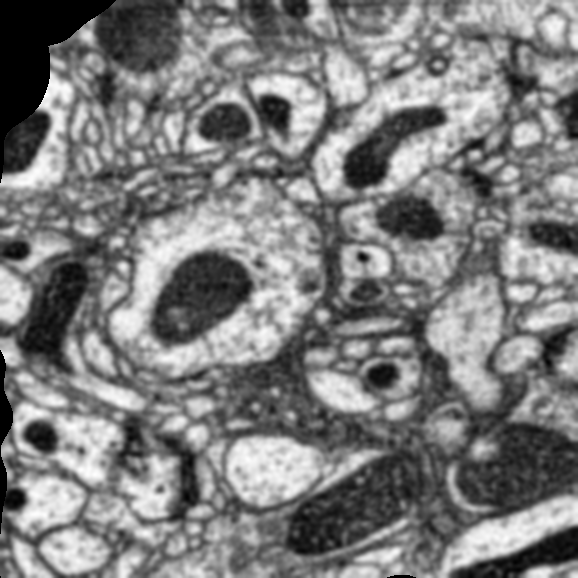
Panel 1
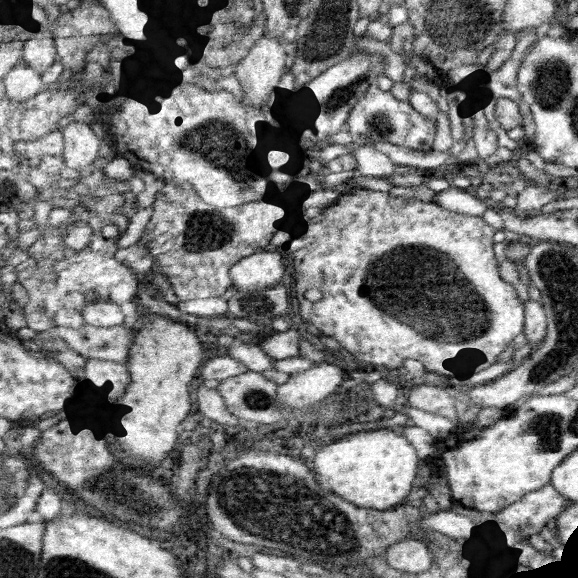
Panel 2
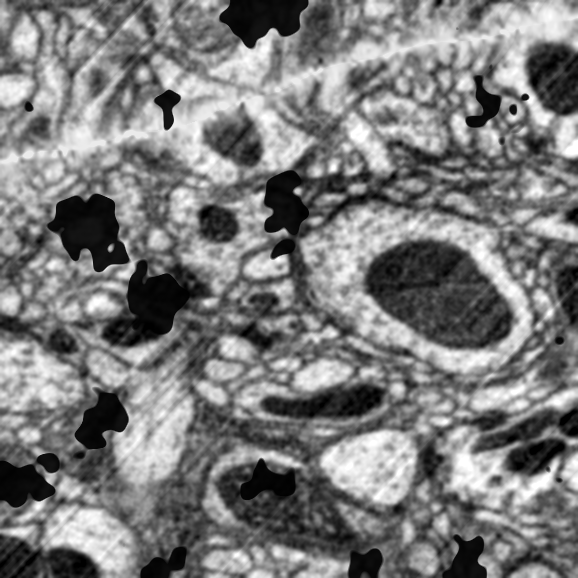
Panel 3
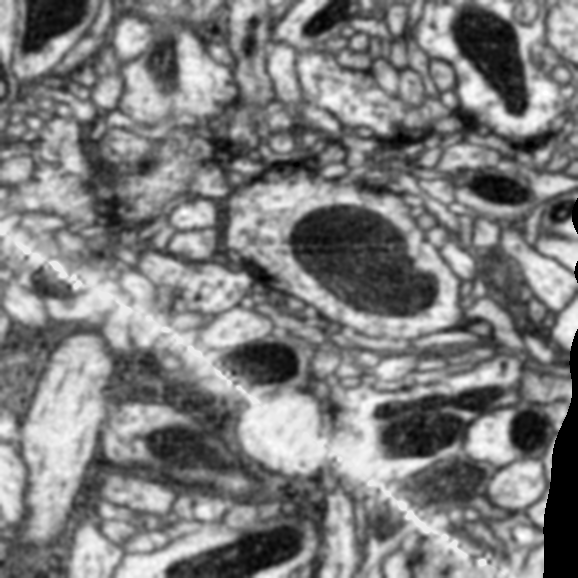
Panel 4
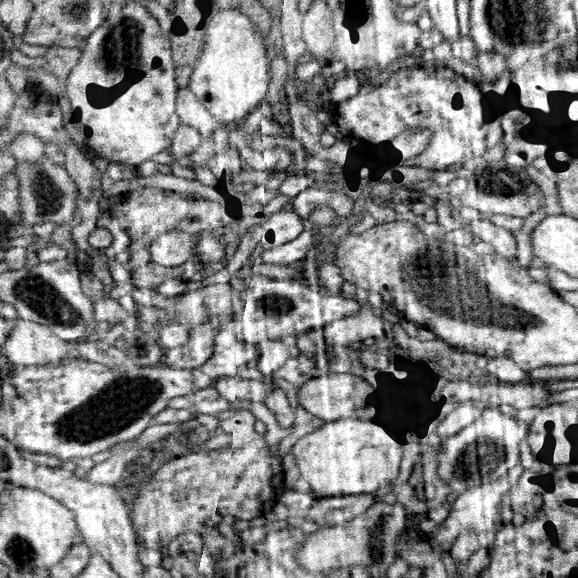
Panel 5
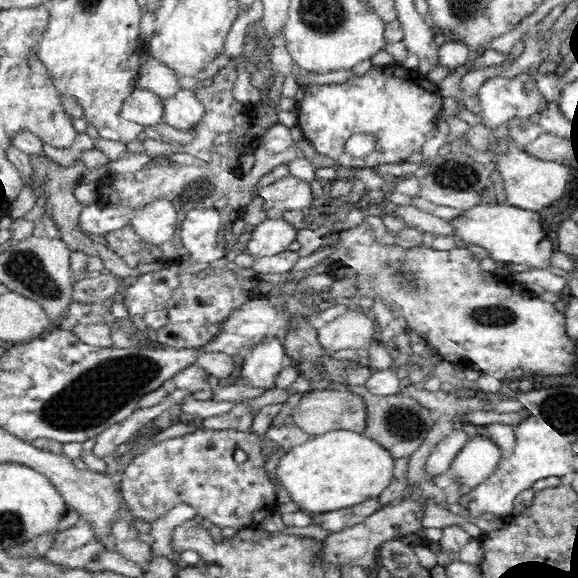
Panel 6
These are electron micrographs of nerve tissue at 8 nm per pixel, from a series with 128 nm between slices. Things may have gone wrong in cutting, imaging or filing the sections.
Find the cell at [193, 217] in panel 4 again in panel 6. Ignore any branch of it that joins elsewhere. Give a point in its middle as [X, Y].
[273, 237]

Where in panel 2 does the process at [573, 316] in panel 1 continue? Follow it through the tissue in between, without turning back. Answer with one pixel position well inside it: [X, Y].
[113, 344]

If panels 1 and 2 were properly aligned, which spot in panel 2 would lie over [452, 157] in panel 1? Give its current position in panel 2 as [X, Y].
[160, 179]

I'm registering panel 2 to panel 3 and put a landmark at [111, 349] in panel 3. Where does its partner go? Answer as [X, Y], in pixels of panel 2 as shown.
[102, 351]

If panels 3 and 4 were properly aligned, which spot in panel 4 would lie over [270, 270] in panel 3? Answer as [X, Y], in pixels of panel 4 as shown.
[193, 223]

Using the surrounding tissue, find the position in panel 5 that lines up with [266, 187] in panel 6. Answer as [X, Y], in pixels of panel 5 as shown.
[305, 189]

